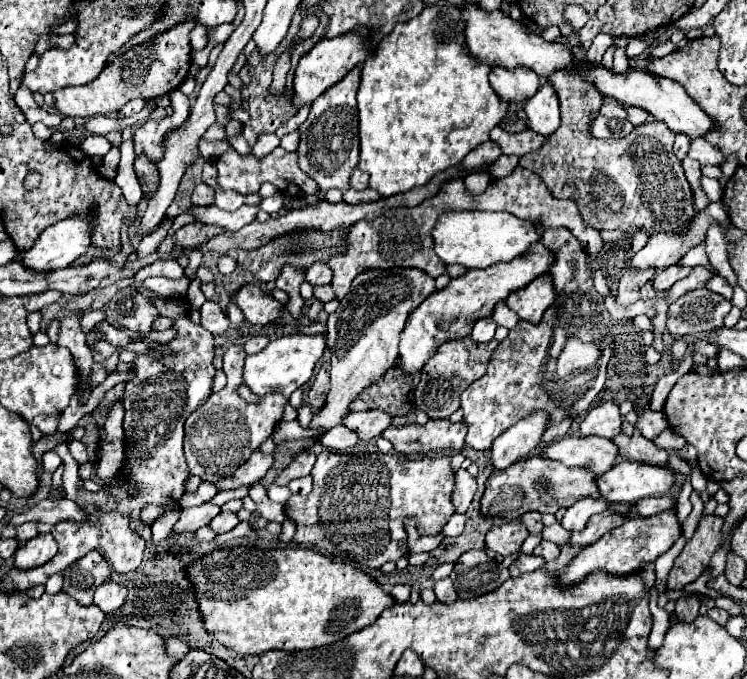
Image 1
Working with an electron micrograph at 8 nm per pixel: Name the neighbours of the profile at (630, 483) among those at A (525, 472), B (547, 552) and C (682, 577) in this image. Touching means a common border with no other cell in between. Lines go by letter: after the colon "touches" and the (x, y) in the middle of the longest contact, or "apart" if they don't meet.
A: touches (597, 488)
B: apart
C: apart

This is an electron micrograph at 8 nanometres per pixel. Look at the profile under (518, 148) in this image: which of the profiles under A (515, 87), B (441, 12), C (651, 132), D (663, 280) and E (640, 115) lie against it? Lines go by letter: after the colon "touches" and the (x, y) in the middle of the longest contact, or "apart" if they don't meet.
A: apart
B: touches (490, 130)
C: touches (535, 150)
D: apart
E: apart

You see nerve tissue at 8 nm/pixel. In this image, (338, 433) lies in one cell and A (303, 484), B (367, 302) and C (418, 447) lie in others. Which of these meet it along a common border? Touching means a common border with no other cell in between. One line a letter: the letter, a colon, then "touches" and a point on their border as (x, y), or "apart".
A: apart
B: touches (332, 426)
C: apart

